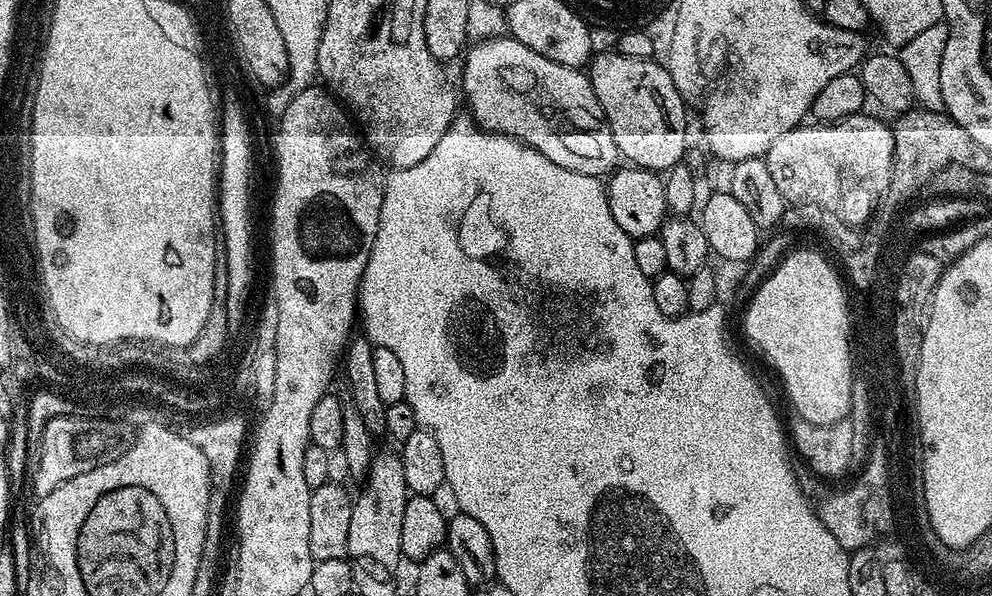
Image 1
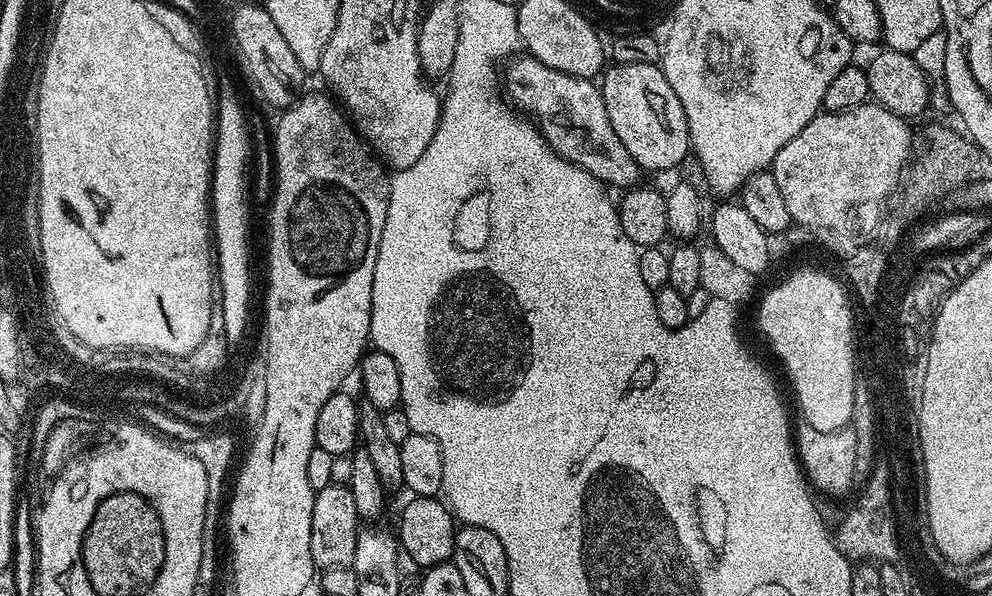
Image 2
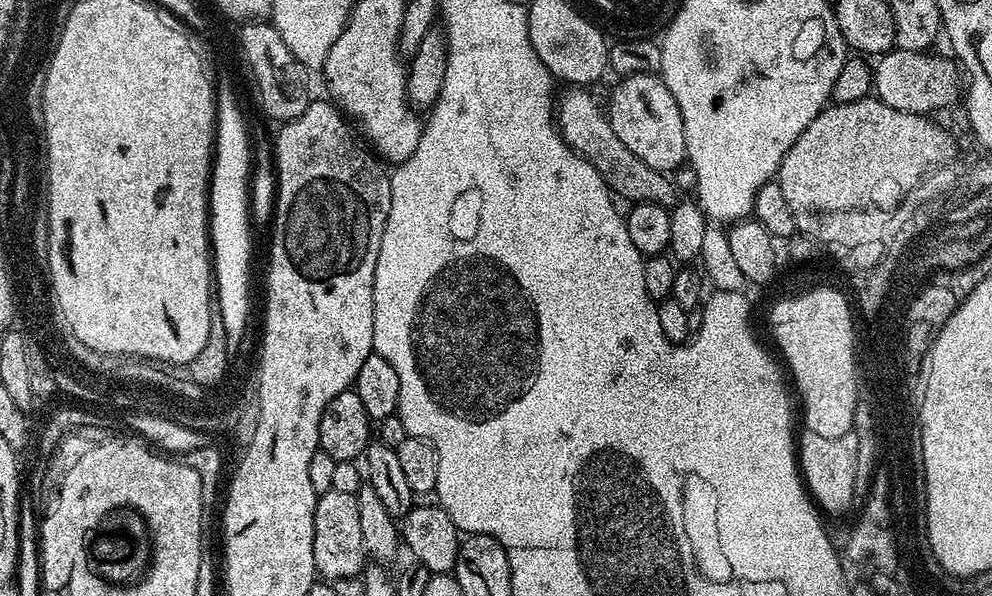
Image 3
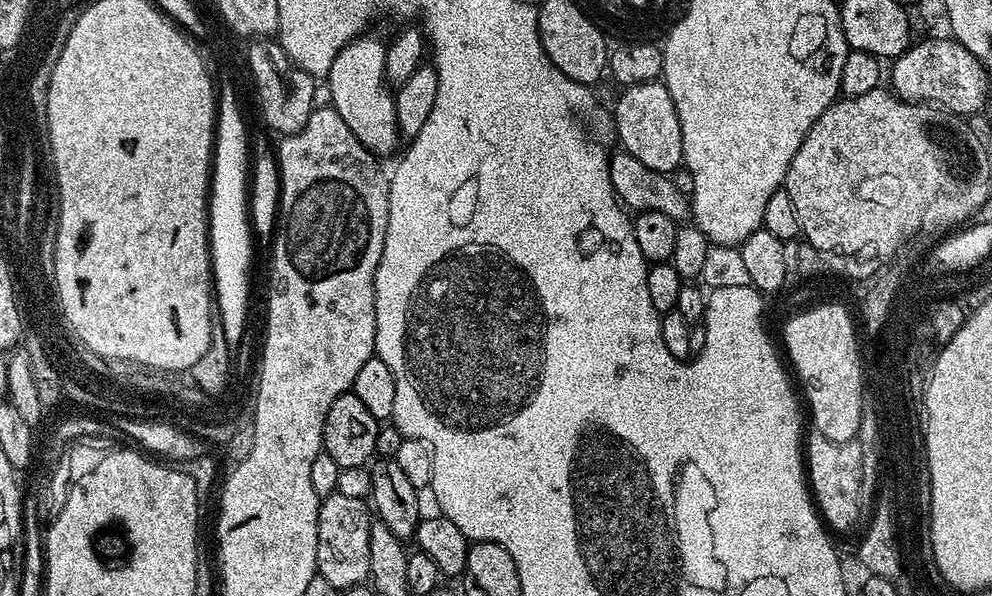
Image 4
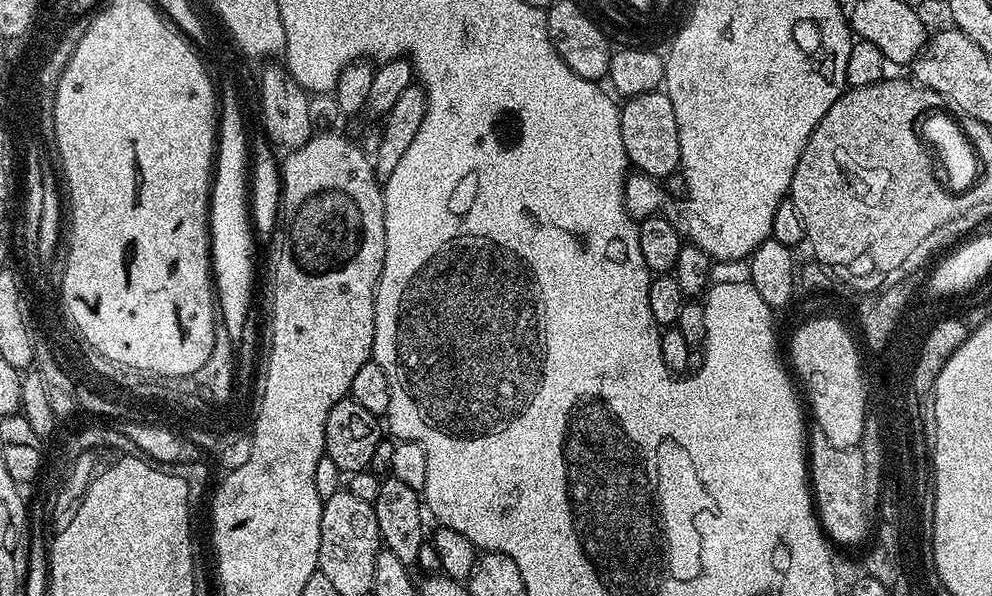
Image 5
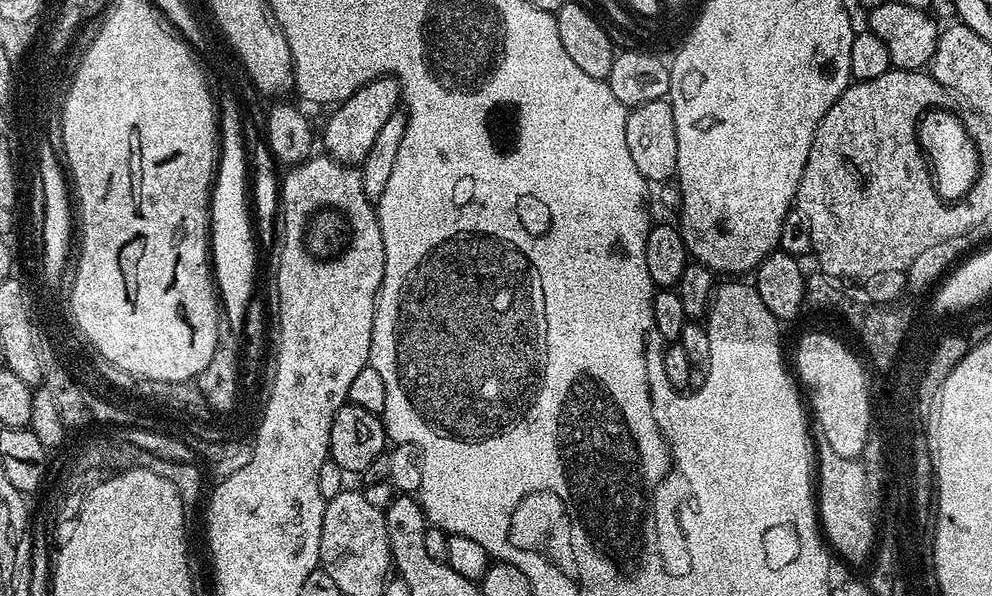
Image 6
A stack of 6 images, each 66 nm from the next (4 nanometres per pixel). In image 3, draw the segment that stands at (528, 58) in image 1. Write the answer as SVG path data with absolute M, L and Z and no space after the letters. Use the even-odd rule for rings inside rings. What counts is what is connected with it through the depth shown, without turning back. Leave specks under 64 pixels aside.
M572 86L568 92L559 93L558 99L554 104L554 123L560 133L560 137L565 140L572 151L589 160L602 174L606 186L621 201L628 200L632 204L662 204L671 206L677 203L678 192L663 172L656 172L638 154L630 150L621 148L618 134L614 134L612 123L608 121L605 109L591 96L591 91L585 90L580 86ZM621 196L621 197L620 197Z

